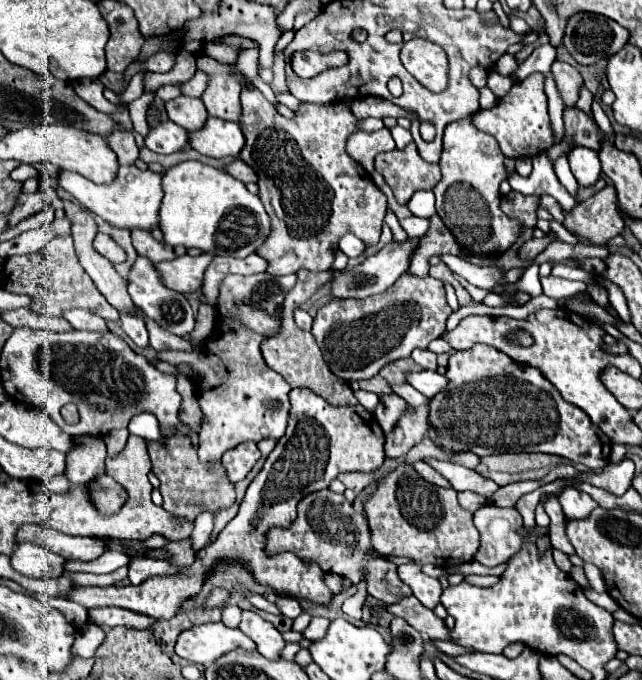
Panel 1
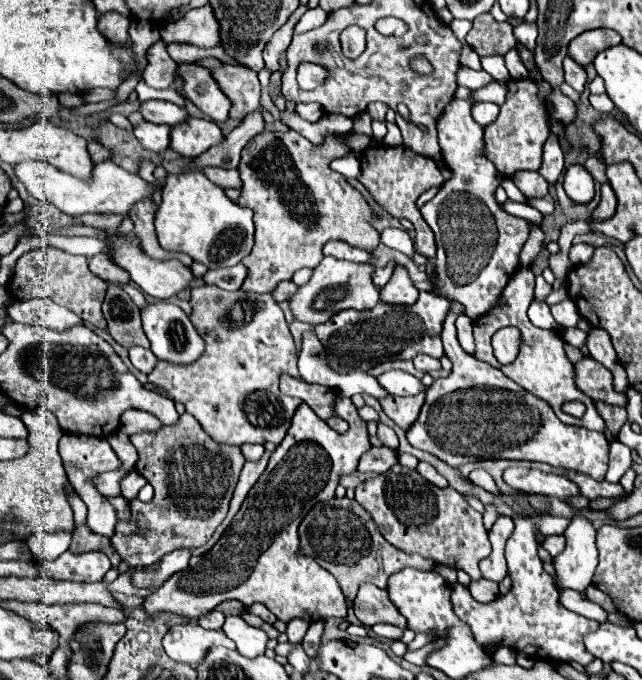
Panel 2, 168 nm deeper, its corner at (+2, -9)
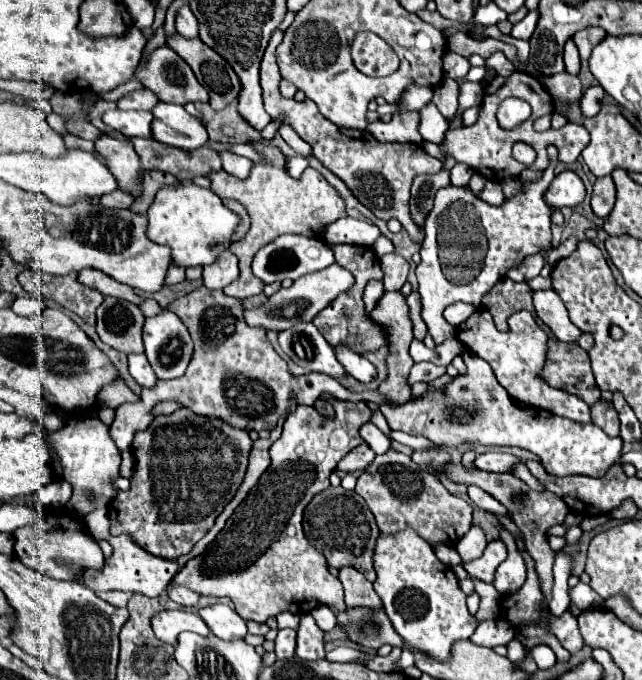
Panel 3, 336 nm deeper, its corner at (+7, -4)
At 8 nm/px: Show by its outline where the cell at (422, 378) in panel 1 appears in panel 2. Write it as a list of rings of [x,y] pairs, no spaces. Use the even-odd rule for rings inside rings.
[[[387,371],[377,377],[377,383],[391,395],[417,395],[417,391],[425,391],[419,379],[405,371]]]

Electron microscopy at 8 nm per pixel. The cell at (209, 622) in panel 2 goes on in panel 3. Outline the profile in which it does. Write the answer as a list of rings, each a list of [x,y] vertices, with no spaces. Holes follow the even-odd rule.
[[[168,588],[168,596],[180,604],[180,606],[186,606],[186,608],[196,608],[198,606],[198,600],[200,596],[188,588]]]

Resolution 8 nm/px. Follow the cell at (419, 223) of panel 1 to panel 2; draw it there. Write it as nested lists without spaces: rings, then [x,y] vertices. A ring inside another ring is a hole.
[[[383,229],[379,233],[379,241],[385,245],[385,247],[391,247],[391,249],[397,249],[405,255],[413,255],[415,249],[413,249],[413,243],[407,235],[405,229]]]

